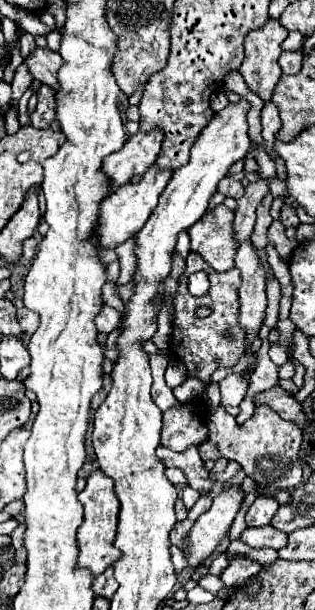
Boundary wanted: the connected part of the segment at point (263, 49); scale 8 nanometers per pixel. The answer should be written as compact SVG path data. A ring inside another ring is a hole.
M272 18L260 30L254 30L246 36L246 60L238 70L248 88L258 94L264 104L270 102L274 86L282 76L278 58L282 52L280 44L286 36L286 28L282 28L282 24Z

